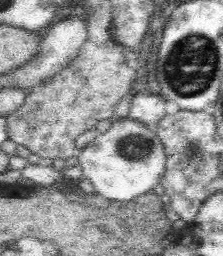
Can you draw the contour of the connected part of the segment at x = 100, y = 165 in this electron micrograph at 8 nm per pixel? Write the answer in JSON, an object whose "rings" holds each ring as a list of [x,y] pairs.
{"rings":[[[128,118],[112,120],[112,127],[106,133],[98,134],[96,138],[87,143],[76,152],[78,165],[86,181],[92,183],[95,193],[115,202],[127,202],[148,193],[159,184],[162,172],[165,170],[165,153],[155,130],[144,127],[141,123]]]}

